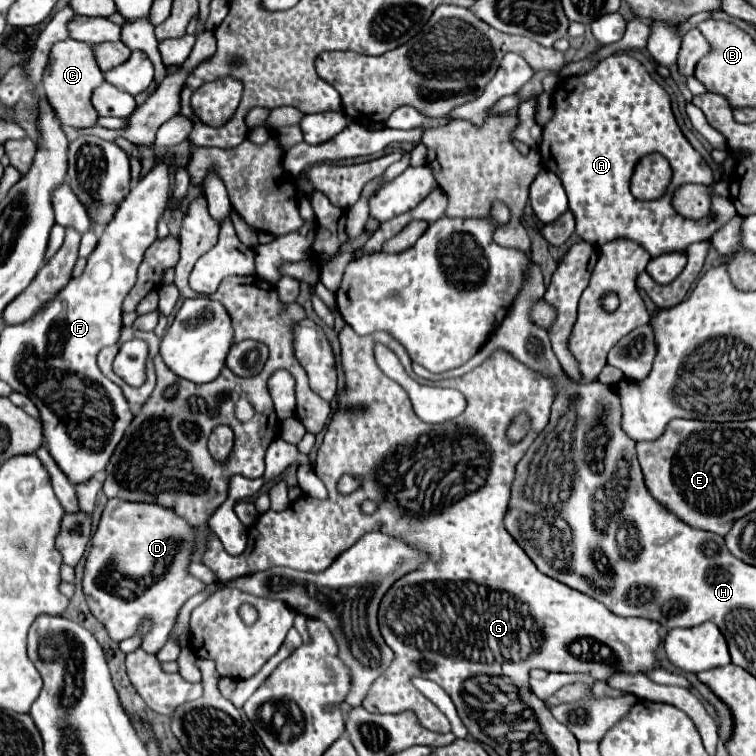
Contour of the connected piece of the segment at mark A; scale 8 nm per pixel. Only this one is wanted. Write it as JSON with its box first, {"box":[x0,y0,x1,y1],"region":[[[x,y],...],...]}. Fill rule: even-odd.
{"box":[539,54,737,258],"region":[[[613,54],[603,62],[599,62],[587,74],[563,78],[559,82],[559,86],[553,92],[553,118],[543,126],[539,156],[545,170],[557,174],[557,178],[561,180],[567,192],[569,210],[575,216],[575,234],[581,240],[591,242],[593,246],[603,246],[611,240],[625,238],[643,246],[651,254],[651,258],[657,258],[661,254],[683,252],[693,242],[709,240],[721,226],[725,226],[737,214],[731,198],[719,194],[713,194],[711,212],[701,220],[687,220],[673,210],[671,196],[677,190],[677,186],[691,182],[691,184],[703,184],[711,188],[715,184],[715,178],[707,162],[701,158],[701,154],[681,134],[675,116],[671,112],[669,94],[649,76],[643,64],[639,64],[629,54]],[[651,152],[659,152],[669,160],[673,178],[667,192],[659,200],[647,202],[647,200],[637,200],[631,194],[629,180],[633,176],[637,162]]]}

